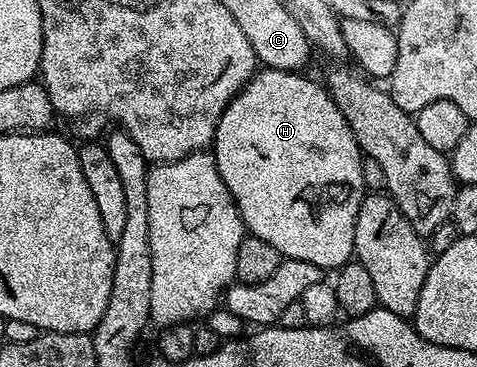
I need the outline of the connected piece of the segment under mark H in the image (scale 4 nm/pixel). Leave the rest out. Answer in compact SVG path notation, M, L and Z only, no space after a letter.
M258 68L253 78L233 96L231 103L227 103L223 115L217 120L211 152L219 167L219 175L241 213L241 221L252 236L263 239L263 243L271 243L271 247L275 247L275 251L279 251L282 258L303 259L303 263L315 263L315 267L323 271L336 271L354 256L355 219L359 215L361 201L367 195L365 169L361 166L363 154L351 127L347 127L347 119L343 119L343 111L339 111L339 107L335 107L330 99L328 89L320 80L312 81L311 78L304 77L305 75L304 72L288 69Z

